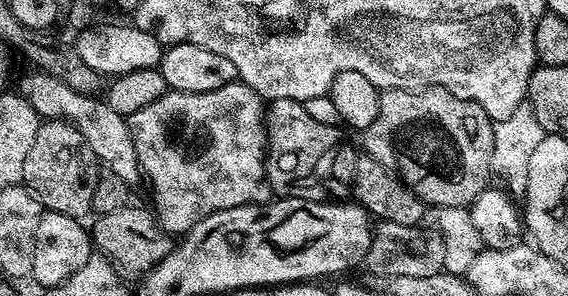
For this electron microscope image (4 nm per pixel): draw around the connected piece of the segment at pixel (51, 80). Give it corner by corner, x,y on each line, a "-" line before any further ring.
31,72
22,76
16,86
20,96
27,99
41,118
63,120
73,125
79,134
86,139
87,146
94,151
97,160
109,172
118,175
130,187
136,186
138,179
140,180
140,164
137,161
137,152
134,148
133,137
130,135
127,118
111,110
107,100
97,96
80,94
50,73

